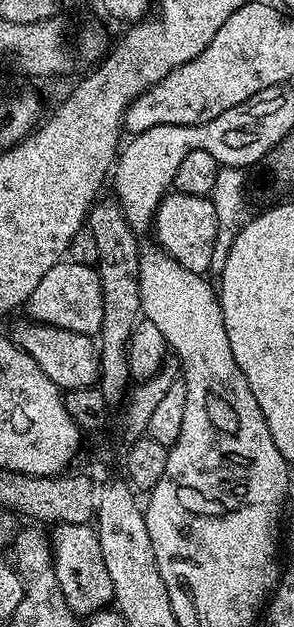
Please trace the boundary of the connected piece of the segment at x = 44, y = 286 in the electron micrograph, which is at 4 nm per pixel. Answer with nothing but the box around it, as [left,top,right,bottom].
[27,260,103,336]

